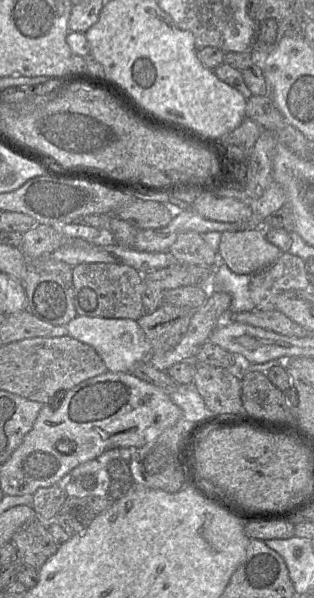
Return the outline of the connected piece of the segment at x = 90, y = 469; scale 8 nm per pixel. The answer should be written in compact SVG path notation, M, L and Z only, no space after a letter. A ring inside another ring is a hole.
M119 447L103 452L97 458L74 468L58 485L68 496L76 498L108 496L111 476L108 464L114 459L122 459L129 463L134 450L139 448Z

